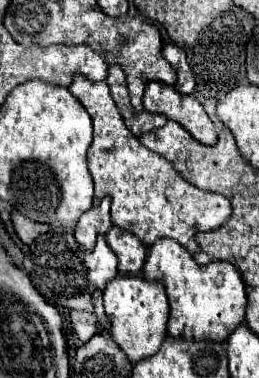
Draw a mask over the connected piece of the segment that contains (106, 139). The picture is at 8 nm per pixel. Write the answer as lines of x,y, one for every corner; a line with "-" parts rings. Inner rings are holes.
76,73
68,89
86,107
94,123
94,141
88,149
88,169
94,177
94,205
98,205
102,197
110,197
112,223
134,233
148,247
160,237
170,237
190,253
196,253
200,249
196,243
196,231
220,227
222,221
230,219
230,201
224,195
194,187
168,159
146,149
124,125
124,119
110,95
110,87
104,81
96,83

